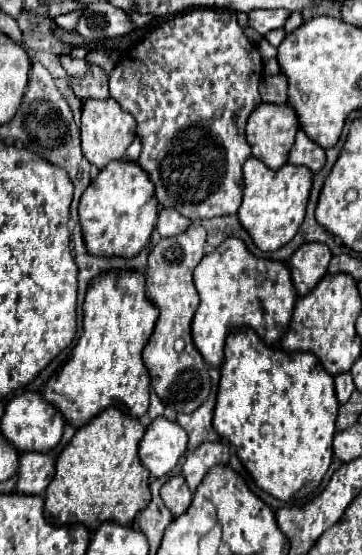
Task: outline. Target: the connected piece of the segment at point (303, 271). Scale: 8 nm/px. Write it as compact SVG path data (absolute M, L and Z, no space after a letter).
M307 242L291 256L291 278L299 296L305 296L317 286L331 258L331 250L321 242Z

